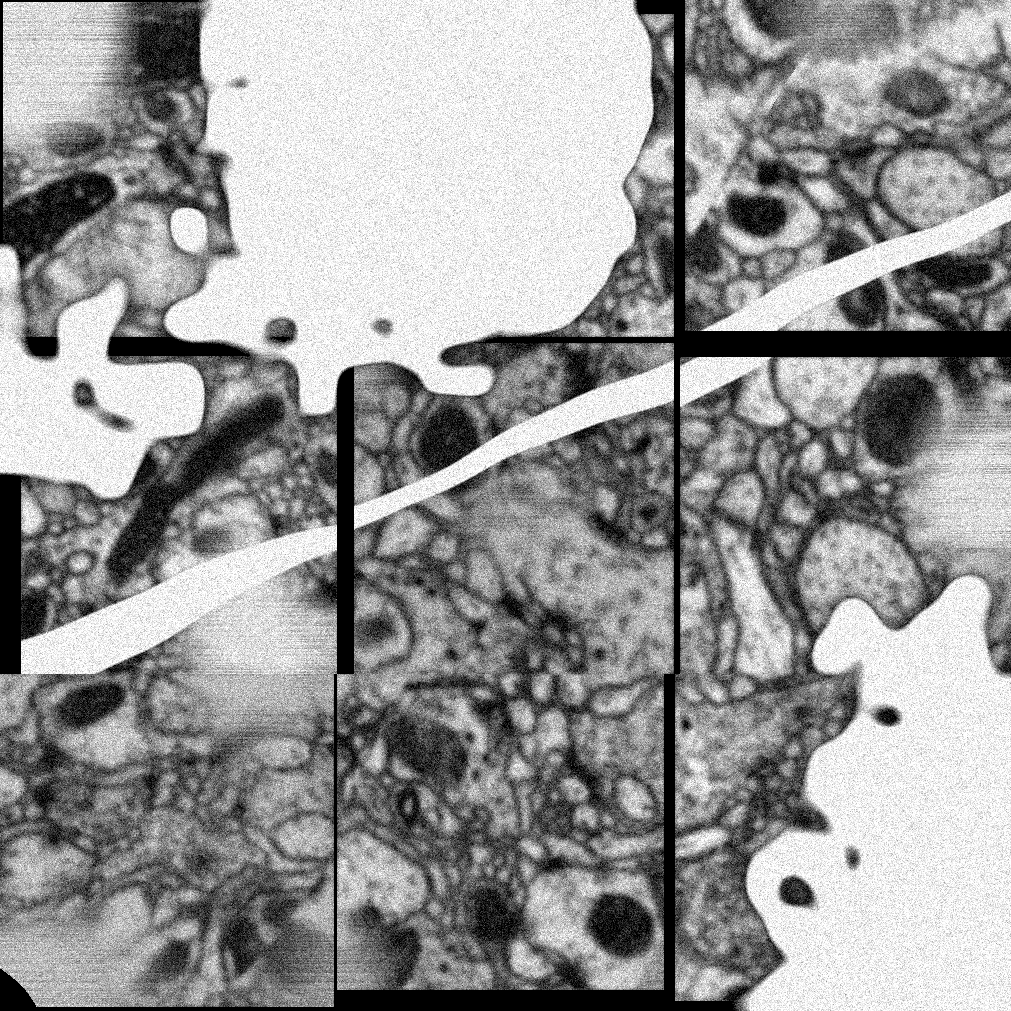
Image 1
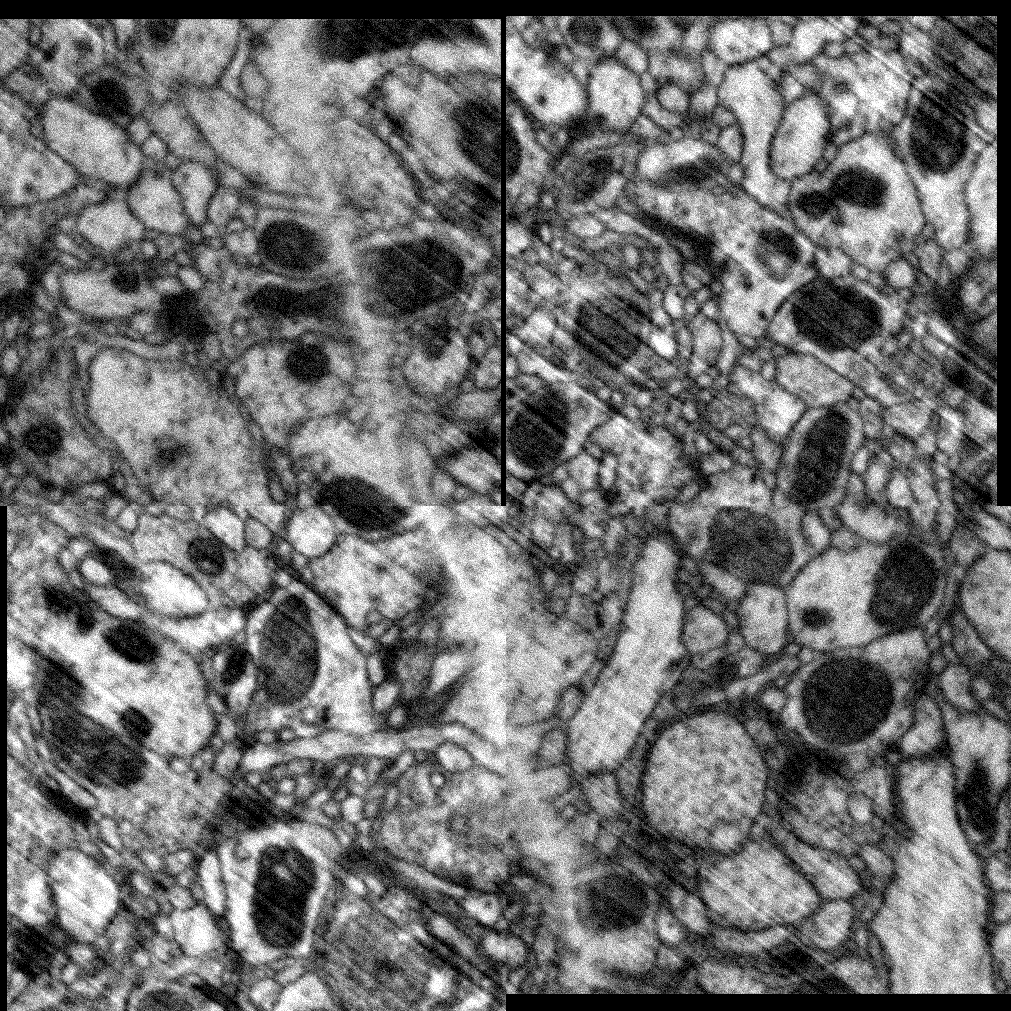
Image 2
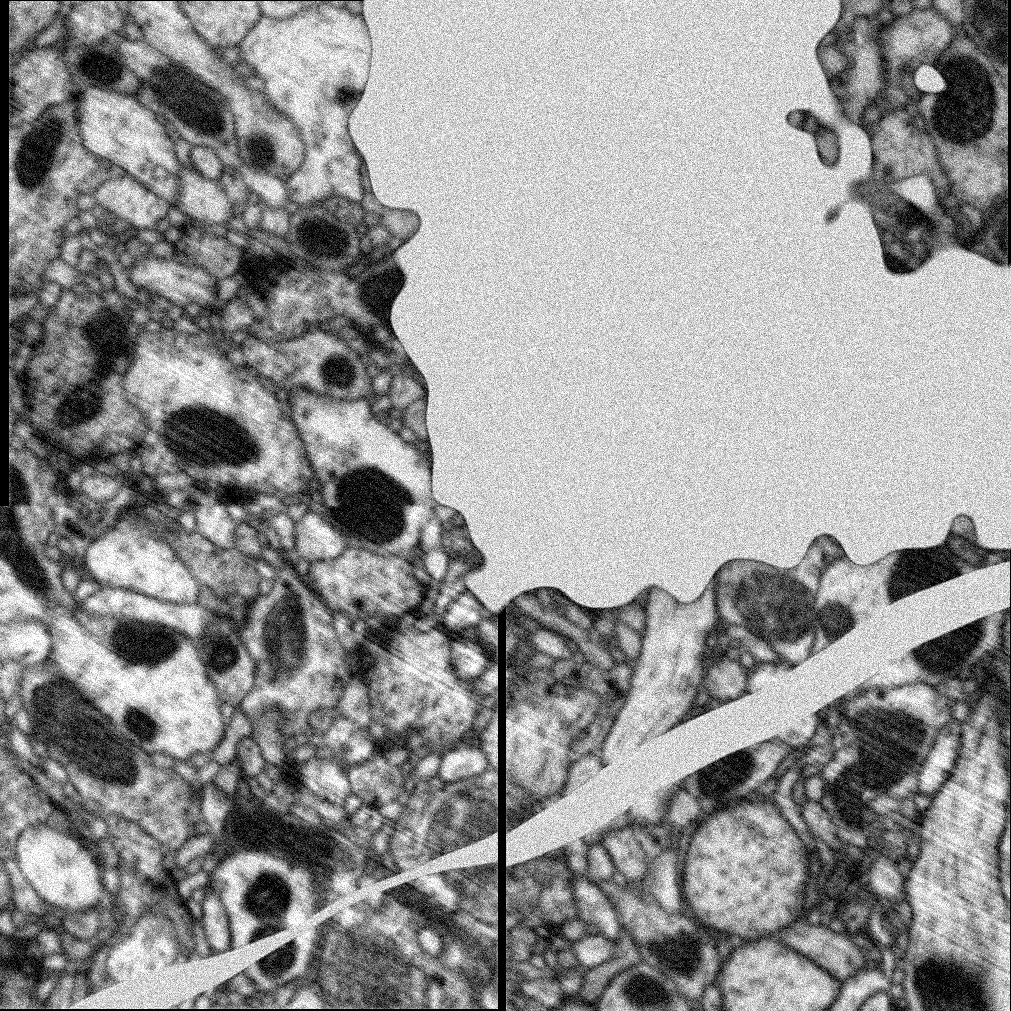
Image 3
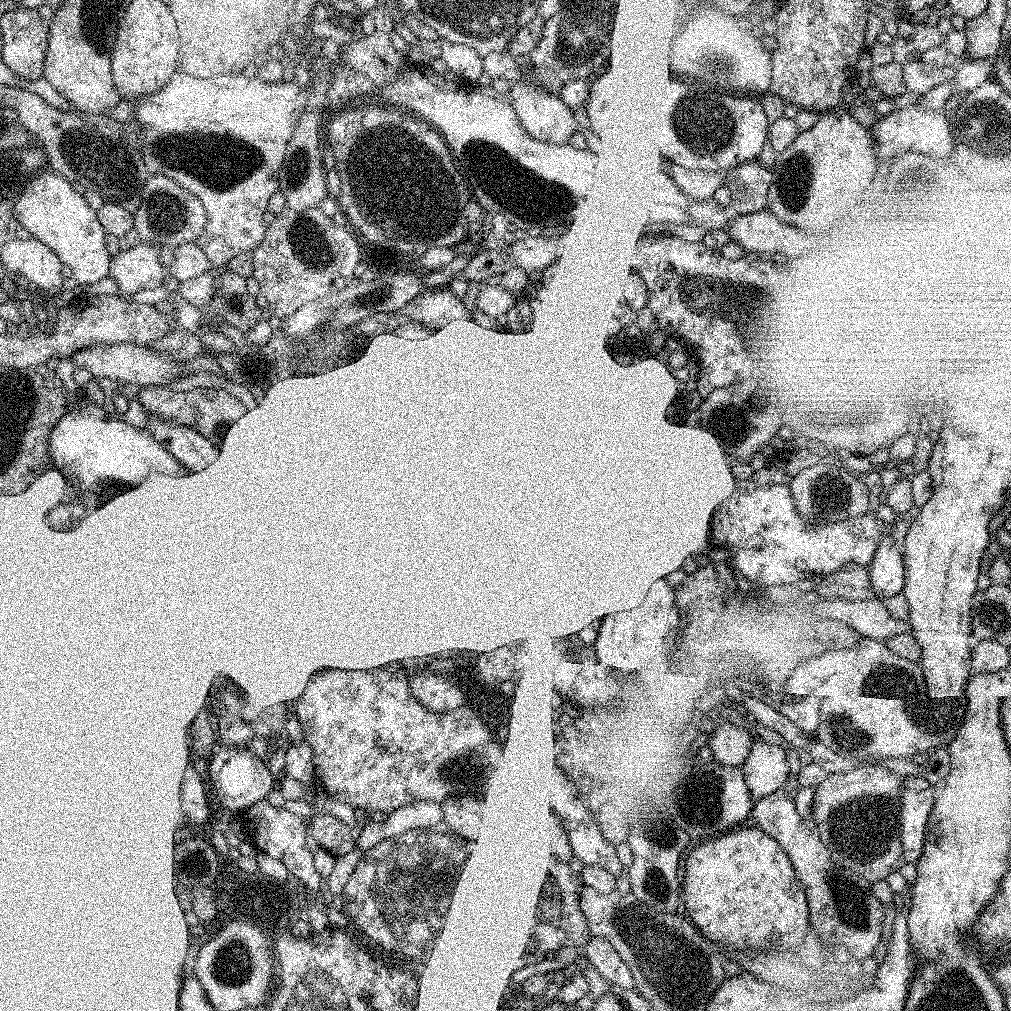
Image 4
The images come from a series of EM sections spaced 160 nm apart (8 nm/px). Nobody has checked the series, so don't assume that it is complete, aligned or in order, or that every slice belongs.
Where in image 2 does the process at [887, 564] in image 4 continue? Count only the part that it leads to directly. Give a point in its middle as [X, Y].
[922, 509]

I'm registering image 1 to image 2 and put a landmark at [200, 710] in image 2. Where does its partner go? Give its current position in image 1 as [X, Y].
[412, 853]

